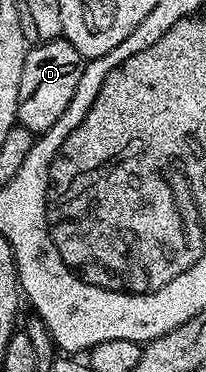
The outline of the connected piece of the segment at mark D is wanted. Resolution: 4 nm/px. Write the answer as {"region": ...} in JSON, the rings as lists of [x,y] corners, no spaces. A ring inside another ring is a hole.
{"region":[[[65,37],[31,46],[26,52],[24,73],[20,73],[17,122],[35,133],[52,129],[80,85],[83,66],[82,54]]]}

